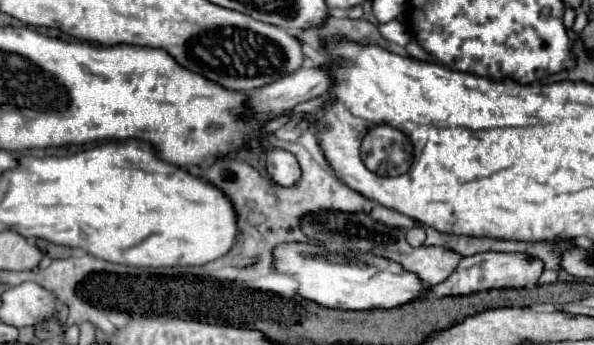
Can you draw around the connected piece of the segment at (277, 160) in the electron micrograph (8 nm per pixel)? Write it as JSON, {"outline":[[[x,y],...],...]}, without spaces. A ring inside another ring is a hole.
{"outline":[[[267,149],[265,155],[265,169],[275,183],[289,187],[299,179],[299,163],[293,153],[285,149]]]}

